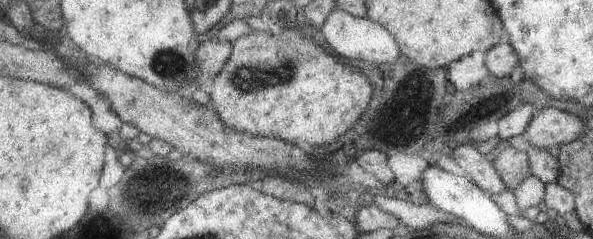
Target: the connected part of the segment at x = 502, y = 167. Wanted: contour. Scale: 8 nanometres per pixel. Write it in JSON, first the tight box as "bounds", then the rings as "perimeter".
{"bounds":[492,144,531,193],"perimeter":[[[507,144],[496,150],[496,157],[492,165],[499,180],[503,181],[505,190],[510,193],[523,179],[531,175],[526,153]]]}

